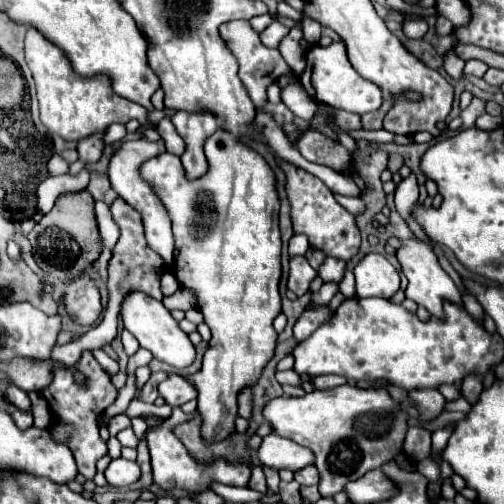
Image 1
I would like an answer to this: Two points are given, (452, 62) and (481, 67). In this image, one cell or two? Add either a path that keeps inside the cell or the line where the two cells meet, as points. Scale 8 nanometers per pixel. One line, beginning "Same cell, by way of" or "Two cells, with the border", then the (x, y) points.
Two cells, with the border (465, 61), (465, 66), (463, 69), (463, 76), (465, 78)

